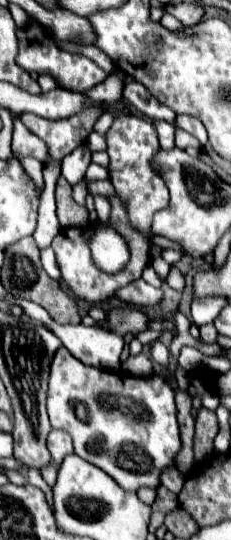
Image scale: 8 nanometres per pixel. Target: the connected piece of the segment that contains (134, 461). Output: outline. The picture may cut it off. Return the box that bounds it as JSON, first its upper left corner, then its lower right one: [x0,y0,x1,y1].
[47,347,181,491]

